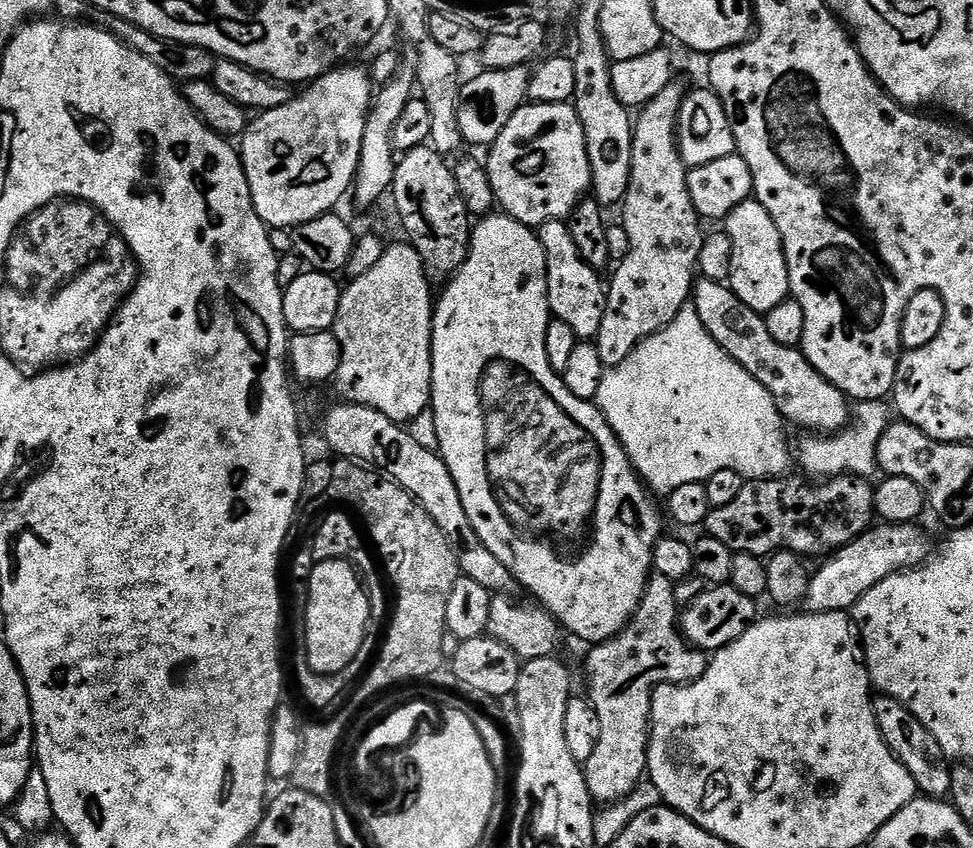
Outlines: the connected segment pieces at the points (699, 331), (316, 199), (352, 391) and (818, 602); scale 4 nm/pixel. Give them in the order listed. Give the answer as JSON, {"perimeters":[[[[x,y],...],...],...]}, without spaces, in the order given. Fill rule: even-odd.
{"perimeters":[[[[686,306],[683,308],[661,332],[647,336],[626,358],[626,362],[622,362],[616,368],[607,369],[602,378],[602,386],[598,386],[598,394],[594,403],[620,440],[620,444],[624,447],[624,453],[628,455],[629,462],[636,469],[636,475],[653,493],[667,494],[678,490],[678,486],[686,486],[686,482],[703,484],[711,476],[718,474],[718,470],[734,470],[738,474],[742,474],[745,481],[771,480],[783,477],[787,473],[784,472],[788,468],[788,440],[784,437],[786,421],[780,415],[774,398],[768,393],[766,386],[762,386],[762,382],[755,380],[742,365],[734,362],[734,358],[730,358],[730,354],[726,354],[726,350],[722,350],[722,346],[718,346],[718,342],[714,342],[714,338],[706,330],[706,326],[702,326],[702,318],[698,318],[695,307]]],[[[337,66],[311,81],[301,94],[293,95],[282,106],[259,113],[249,123],[243,137],[242,163],[250,186],[254,210],[269,229],[291,230],[302,222],[331,213],[332,208],[353,187],[360,165],[362,134],[366,130],[368,110],[372,107],[374,84],[367,71]]],[[[389,243],[382,258],[362,278],[351,281],[340,293],[335,334],[342,346],[342,362],[334,387],[350,404],[361,404],[386,414],[394,423],[407,425],[418,414],[429,411],[432,402],[432,313],[434,292],[424,272],[422,258],[411,244]]],[[[877,523],[846,546],[832,553],[820,569],[811,573],[812,581],[804,599],[808,612],[848,612],[878,582],[890,578],[892,573],[919,565],[933,551],[934,544],[922,529],[911,524]]]]}

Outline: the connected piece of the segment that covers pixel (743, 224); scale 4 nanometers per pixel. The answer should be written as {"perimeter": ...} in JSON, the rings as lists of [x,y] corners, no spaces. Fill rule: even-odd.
{"perimeter":[[[754,198],[742,202],[736,209],[728,215],[726,221],[726,231],[732,243],[732,274],[730,277],[730,287],[733,294],[750,310],[766,314],[778,306],[778,302],[789,299],[790,289],[788,287],[788,263],[784,257],[784,243],[778,234],[778,226],[774,218],[763,206]]]}

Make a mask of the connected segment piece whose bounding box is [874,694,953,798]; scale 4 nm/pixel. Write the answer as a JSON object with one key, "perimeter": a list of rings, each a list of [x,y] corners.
{"perimeter":[[[880,694],[875,697],[874,714],[886,746],[892,751],[894,758],[898,758],[902,766],[906,766],[910,778],[914,778],[917,789],[928,798],[947,797],[951,790],[953,765],[942,746],[934,742],[934,734],[930,734],[930,730],[926,730],[926,726],[922,726],[922,722],[918,722],[918,718],[914,718],[914,714],[906,710],[906,706],[902,706],[889,696]]]}

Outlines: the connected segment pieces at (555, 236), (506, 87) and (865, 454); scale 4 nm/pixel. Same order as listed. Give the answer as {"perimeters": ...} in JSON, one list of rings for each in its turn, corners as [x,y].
{"perimeters":[[[[547,220],[539,225],[538,235],[548,255],[548,311],[555,319],[566,322],[574,330],[577,341],[595,341],[602,326],[606,303],[606,284],[600,281],[601,273],[591,268],[580,256],[570,238],[570,230],[563,220]]],[[[527,67],[507,68],[506,70],[481,71],[481,76],[473,80],[463,81],[460,89],[460,104],[458,105],[458,126],[462,130],[465,141],[471,144],[490,146],[502,134],[506,122],[528,100]]],[[[883,399],[859,401],[854,408],[854,419],[843,432],[805,435],[805,440],[800,444],[800,464],[809,472],[807,475],[816,476],[812,478],[831,478],[845,474],[872,478],[872,475],[877,475],[876,444],[890,423],[886,404]]]]}

